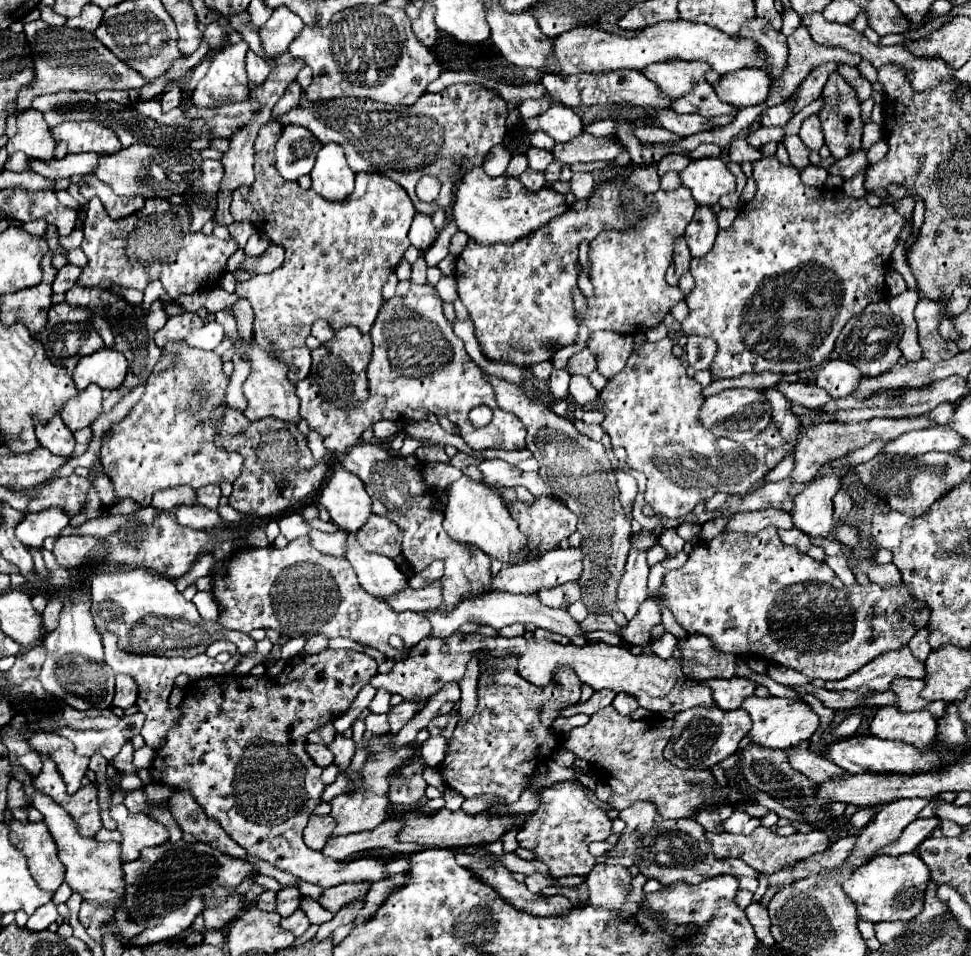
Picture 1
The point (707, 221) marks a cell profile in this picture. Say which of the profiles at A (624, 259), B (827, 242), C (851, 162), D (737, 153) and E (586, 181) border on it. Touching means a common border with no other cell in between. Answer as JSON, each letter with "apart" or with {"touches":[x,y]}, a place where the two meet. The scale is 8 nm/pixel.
{"A":{"touches":[690,220]},"B":{"touches":[711,249]},"C":"apart","D":"apart","E":"apart"}

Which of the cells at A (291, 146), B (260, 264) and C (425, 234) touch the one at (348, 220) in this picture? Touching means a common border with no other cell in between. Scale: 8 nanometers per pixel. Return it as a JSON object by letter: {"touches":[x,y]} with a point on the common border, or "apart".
{"A":{"touches":[275,160]},"B":{"touches":[282,262]},"C":{"touches":[410,228]}}

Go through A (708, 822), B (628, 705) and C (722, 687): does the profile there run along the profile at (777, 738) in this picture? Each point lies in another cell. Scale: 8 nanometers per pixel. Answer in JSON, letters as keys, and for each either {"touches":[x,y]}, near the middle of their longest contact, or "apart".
{"A":"apart","B":"apart","C":{"touches":[746,698]}}

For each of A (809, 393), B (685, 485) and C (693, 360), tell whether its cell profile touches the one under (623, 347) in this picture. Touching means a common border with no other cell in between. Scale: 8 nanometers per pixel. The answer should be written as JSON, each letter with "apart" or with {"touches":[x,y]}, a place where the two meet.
{"A":"apart","B":{"touches":[622,368]},"C":"apart"}

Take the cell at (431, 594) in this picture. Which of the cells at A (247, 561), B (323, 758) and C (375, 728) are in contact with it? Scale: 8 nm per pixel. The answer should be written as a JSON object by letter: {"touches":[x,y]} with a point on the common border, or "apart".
{"A":{"touches":[404,610]},"B":"apart","C":"apart"}

